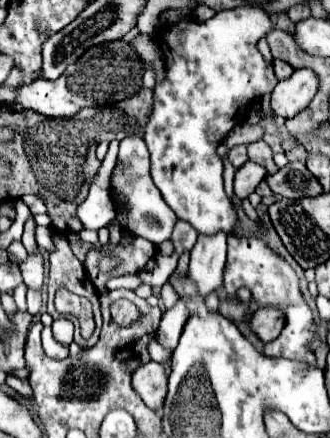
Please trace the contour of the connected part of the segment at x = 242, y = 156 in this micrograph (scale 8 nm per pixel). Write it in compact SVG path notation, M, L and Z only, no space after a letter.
M235 145L235 147L229 151L229 161L233 163L235 169L239 169L239 167L247 161L247 145Z

